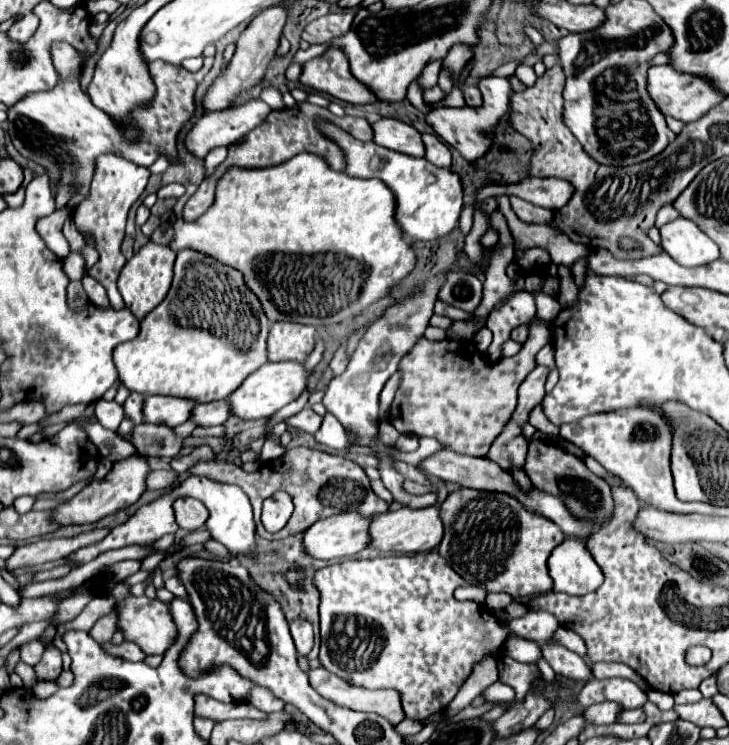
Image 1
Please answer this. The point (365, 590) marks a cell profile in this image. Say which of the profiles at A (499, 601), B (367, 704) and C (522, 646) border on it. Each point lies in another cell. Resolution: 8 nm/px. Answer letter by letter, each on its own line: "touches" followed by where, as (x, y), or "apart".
A: touches (488, 609)
B: touches (367, 688)
C: touches (521, 637)

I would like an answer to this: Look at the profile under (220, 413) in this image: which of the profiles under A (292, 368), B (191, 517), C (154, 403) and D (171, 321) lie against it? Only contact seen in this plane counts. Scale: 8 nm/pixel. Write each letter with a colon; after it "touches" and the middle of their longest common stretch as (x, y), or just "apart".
A: touches (230, 406)
B: apart
C: touches (192, 410)
D: touches (213, 400)

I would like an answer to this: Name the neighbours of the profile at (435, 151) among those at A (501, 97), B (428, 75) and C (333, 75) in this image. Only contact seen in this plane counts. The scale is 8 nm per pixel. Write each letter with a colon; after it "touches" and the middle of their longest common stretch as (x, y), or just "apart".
A: touches (442, 140)
B: apart
C: apart

